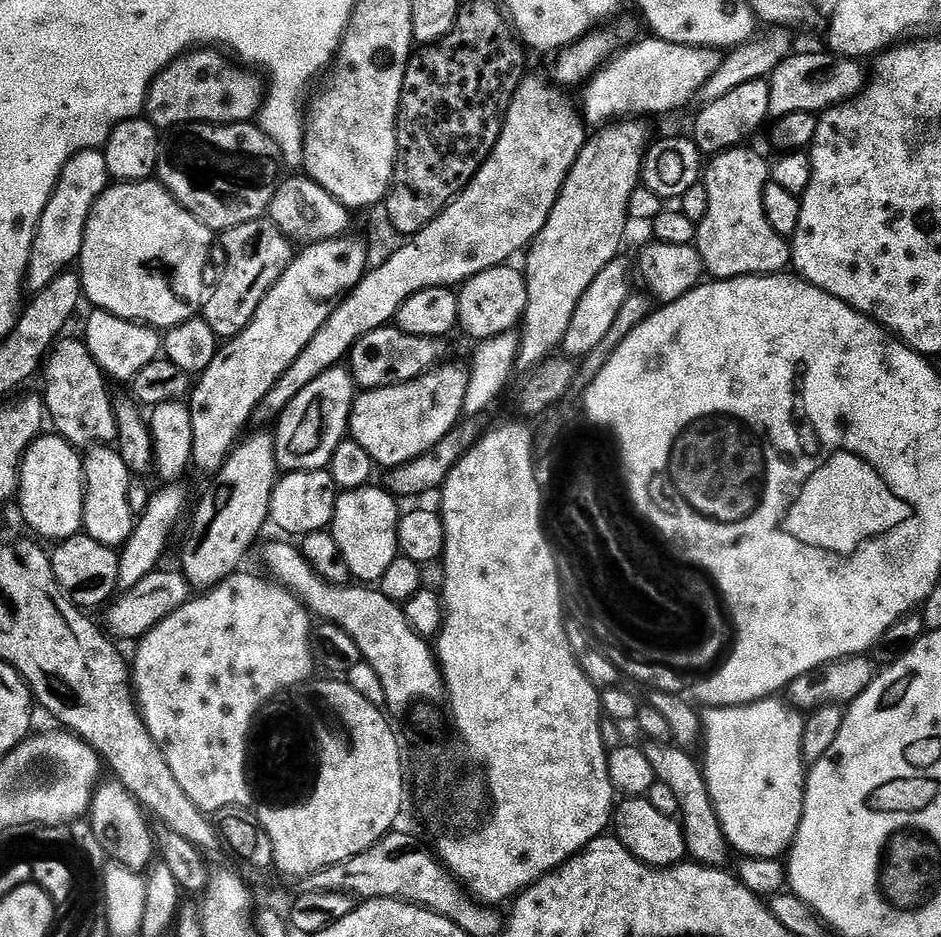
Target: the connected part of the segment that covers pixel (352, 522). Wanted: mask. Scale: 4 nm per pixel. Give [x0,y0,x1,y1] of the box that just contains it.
[330,486,402,582]

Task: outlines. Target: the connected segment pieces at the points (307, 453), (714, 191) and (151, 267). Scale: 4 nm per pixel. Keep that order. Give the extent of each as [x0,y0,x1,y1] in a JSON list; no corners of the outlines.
[[274,365,355,472],[694,146,792,280],[78,179,212,330]]

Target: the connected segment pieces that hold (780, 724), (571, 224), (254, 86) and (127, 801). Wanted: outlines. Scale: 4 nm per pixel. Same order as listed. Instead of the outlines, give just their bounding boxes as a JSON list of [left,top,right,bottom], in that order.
[[702,700,806,859],[516,118,650,369],[146,46,266,130],[90,783,158,873]]

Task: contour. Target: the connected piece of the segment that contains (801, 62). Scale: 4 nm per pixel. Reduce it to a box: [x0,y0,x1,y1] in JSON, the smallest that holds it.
[768,50,866,118]

